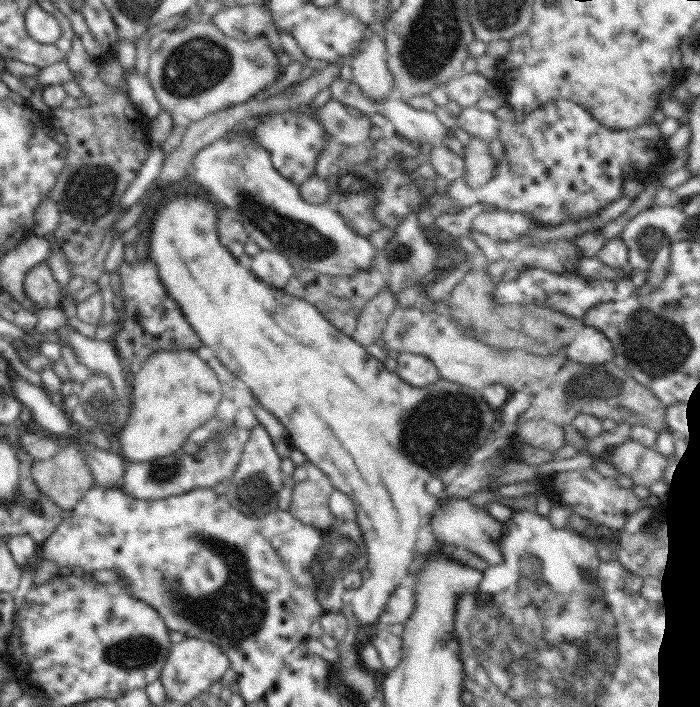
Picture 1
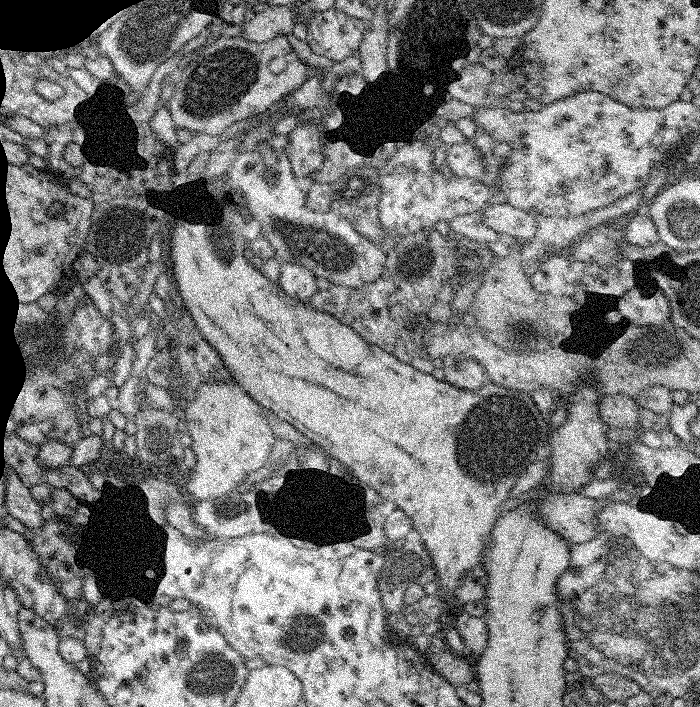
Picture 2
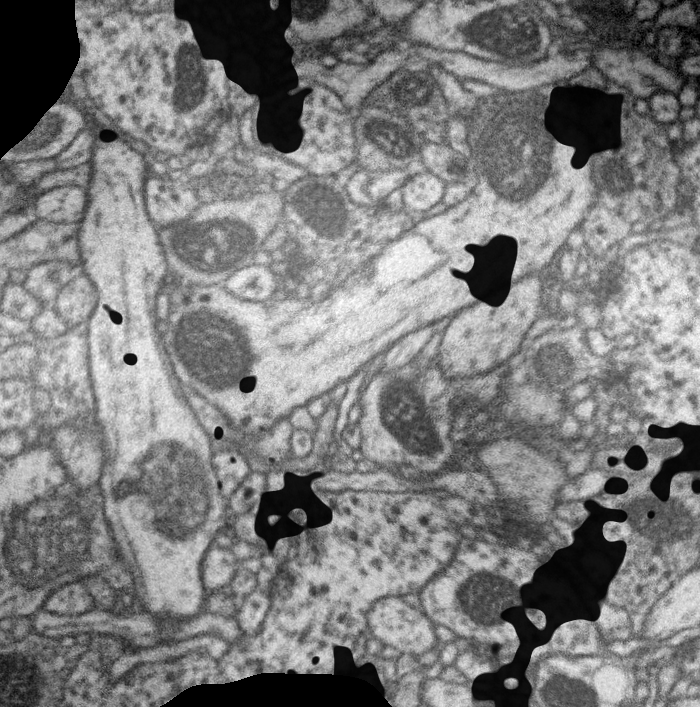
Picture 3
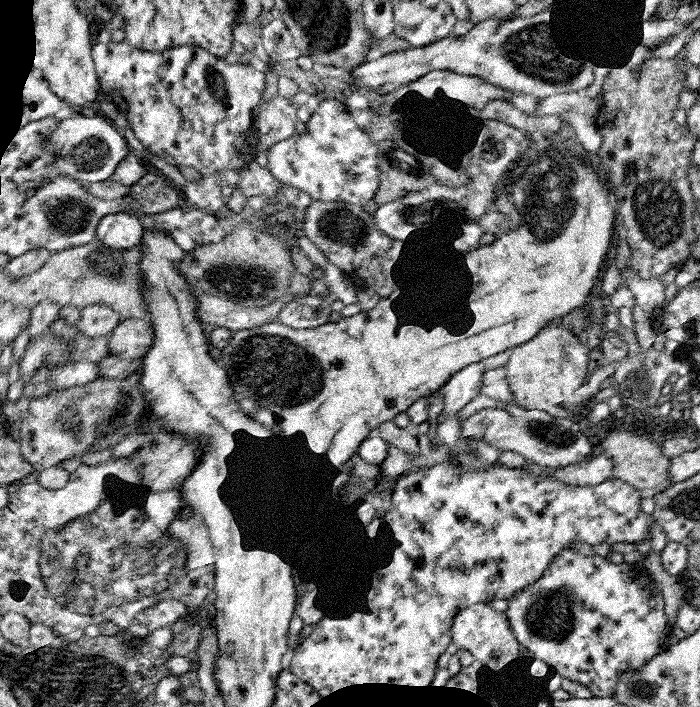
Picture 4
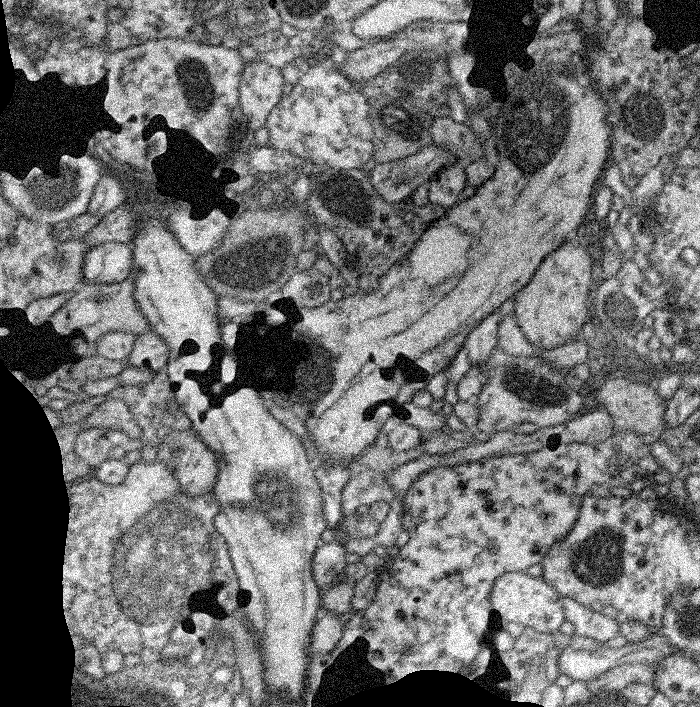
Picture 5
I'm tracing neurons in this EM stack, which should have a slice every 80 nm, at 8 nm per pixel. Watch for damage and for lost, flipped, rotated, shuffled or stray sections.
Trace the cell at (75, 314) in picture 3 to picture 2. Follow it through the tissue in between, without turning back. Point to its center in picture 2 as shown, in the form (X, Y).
(621, 411)

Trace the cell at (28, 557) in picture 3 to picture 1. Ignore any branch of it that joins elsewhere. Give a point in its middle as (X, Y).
(636, 658)

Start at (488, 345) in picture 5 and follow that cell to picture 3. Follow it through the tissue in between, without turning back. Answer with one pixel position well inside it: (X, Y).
(407, 349)

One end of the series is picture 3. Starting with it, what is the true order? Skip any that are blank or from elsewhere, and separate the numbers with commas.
3, 5, 4, 2, 1

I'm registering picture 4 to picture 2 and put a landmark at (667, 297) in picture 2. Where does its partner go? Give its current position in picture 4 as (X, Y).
(102, 218)

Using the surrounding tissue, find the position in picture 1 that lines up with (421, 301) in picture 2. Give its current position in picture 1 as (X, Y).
(391, 293)

